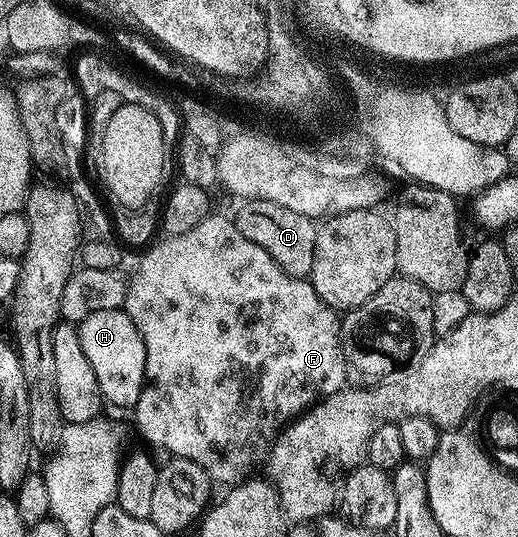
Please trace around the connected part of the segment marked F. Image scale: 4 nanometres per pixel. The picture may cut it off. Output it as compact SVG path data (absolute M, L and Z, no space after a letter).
M216 213L209 214L190 233L170 235L153 242L141 257L136 272L131 272L128 280L128 292L122 310L134 321L138 333L142 333L146 345L146 369L144 370L144 388L138 397L134 414L136 423L140 426L140 435L148 443L169 451L169 456L178 459L189 459L208 474L213 484L235 485L257 474L256 466L267 460L272 453L272 444L276 442L280 432L293 419L304 414L313 403L343 391L349 382L350 368L344 358L344 350L340 344L340 319L322 297L313 289L307 278L298 275L288 275L262 249L262 245L254 245L254 241L246 241L242 233L238 233L235 222L231 218L223 219Z

